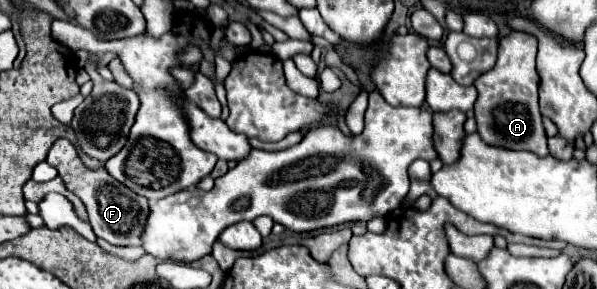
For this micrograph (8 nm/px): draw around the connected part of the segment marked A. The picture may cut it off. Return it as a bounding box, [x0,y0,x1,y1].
[475,31,549,157]

